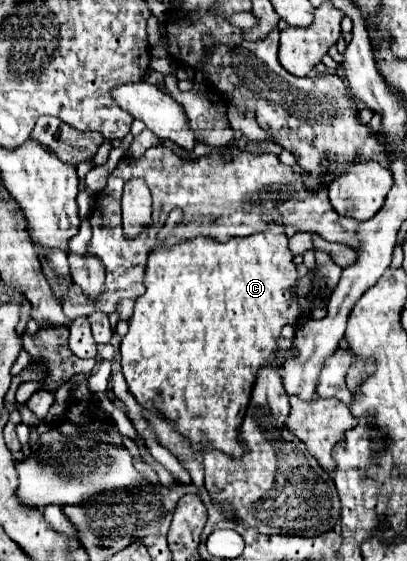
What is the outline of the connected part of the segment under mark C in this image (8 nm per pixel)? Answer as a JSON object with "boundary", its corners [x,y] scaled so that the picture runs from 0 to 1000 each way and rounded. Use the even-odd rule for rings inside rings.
{"boundary":[[[428,373],[418,383],[413,383],[413,394],[408,401],[393,408],[388,415],[388,430],[383,430],[383,440],[373,444],[369,458],[364,458],[364,476],[359,476],[359,494],[354,494],[354,508],[359,508],[359,522],[349,529],[334,533],[334,544],[329,544],[329,561],[319,569],[319,586],[314,594],[300,601],[300,611],[295,611],[295,633],[300,633],[300,665],[310,672],[310,683],[314,683],[314,697],[334,708],[334,715],[359,725],[359,729],[388,729],[408,747],[428,750],[432,754],[432,765],[467,783],[472,797],[477,800],[541,800],[560,811],[575,811],[575,815],[590,815],[595,807],[595,797],[590,797],[590,786],[585,786],[585,758],[595,754],[600,747],[600,736],[604,736],[604,722],[614,715],[614,697],[619,697],[619,686],[624,686],[624,676],[629,676],[629,661],[634,654],[644,654],[654,643],[668,640],[668,633],[678,629],[678,604],[688,597],[688,586],[713,576],[713,572],[727,572],[742,554],[737,554],[737,544],[732,537],[722,533],[722,508],[732,501],[732,487],[727,487],[727,472],[717,469],[717,447],[708,444],[708,422],[698,419],[698,405],[693,401],[658,401],[654,412],[639,412],[619,422],[570,422],[560,426],[555,433],[541,433],[521,422],[477,422],[477,426],[462,426],[462,430],[437,430],[428,433],[423,440],[403,437],[408,426],[423,419],[428,405],[442,398],[442,373]]]}

